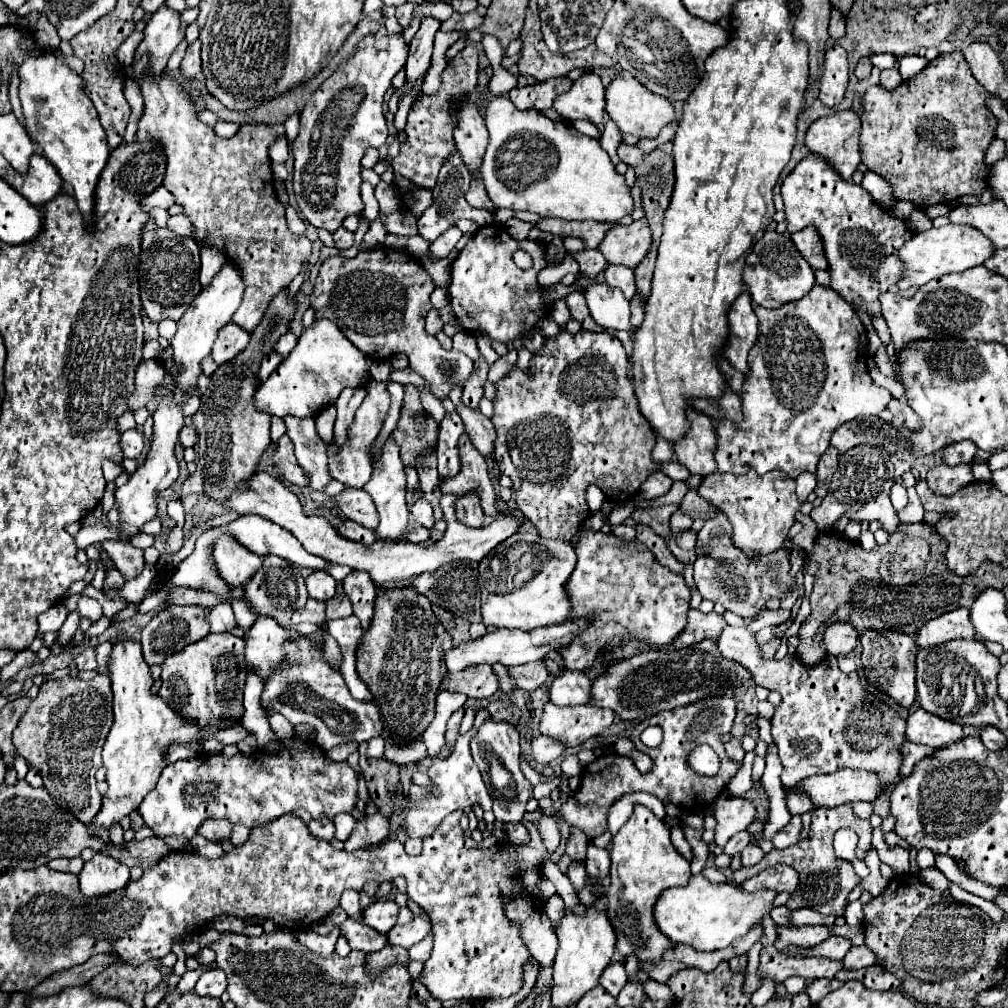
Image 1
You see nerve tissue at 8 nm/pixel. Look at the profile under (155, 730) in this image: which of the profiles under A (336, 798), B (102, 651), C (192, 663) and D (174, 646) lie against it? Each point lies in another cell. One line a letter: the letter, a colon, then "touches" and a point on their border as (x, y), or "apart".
A: touches (152, 789)
B: touches (108, 658)
C: touches (170, 707)
D: touches (142, 654)

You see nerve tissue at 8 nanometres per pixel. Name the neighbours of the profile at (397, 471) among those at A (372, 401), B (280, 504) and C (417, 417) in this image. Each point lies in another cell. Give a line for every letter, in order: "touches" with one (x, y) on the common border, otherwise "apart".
A: touches (371, 476)
B: touches (390, 541)
C: touches (399, 450)

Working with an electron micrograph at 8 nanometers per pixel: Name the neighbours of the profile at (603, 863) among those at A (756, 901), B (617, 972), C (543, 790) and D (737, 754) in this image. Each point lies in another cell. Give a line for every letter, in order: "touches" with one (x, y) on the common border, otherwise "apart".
A: apart
B: apart
C: apart
D: apart

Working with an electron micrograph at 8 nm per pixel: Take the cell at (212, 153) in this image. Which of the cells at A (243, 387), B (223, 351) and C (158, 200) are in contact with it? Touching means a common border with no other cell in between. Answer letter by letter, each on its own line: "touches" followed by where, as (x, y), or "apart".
A: touches (266, 310)
B: touches (241, 327)
C: touches (170, 192)

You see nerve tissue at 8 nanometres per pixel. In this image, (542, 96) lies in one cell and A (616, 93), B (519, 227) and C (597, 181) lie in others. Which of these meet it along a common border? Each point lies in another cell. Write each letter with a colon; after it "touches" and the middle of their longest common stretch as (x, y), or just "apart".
A: apart
B: apart
C: touches (519, 108)

